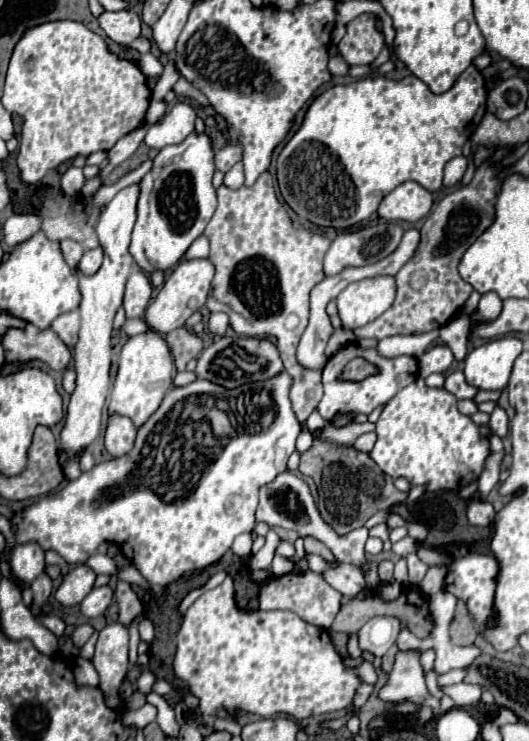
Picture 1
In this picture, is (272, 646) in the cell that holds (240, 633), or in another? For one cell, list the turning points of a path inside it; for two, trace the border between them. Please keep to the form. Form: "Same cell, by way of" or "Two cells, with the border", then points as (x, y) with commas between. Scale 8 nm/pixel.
Same cell, by way of (238, 646)

